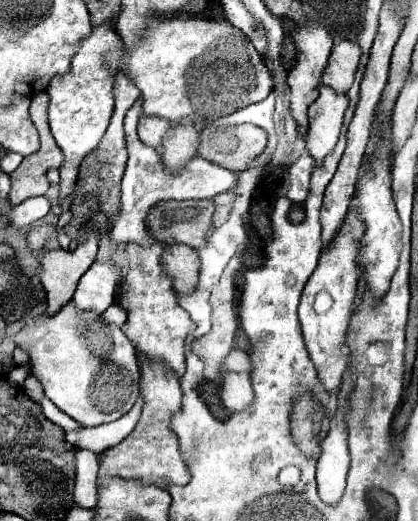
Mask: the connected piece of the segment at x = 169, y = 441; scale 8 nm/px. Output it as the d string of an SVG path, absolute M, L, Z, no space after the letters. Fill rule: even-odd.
M138 351L136 355L138 355L138 367L142 373L142 381L140 381L140 395L144 399L142 417L126 439L110 447L108 455L106 451L102 453L98 479L122 477L122 479L142 479L144 483L154 483L160 487L166 483L184 485L188 483L190 475L178 453L178 439L168 429L168 419L172 413L178 411L180 399L182 399L178 377L174 377L164 365L158 365L158 361L150 361L150 357L146 357L144 353Z

